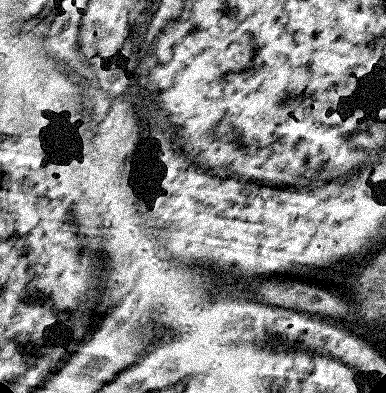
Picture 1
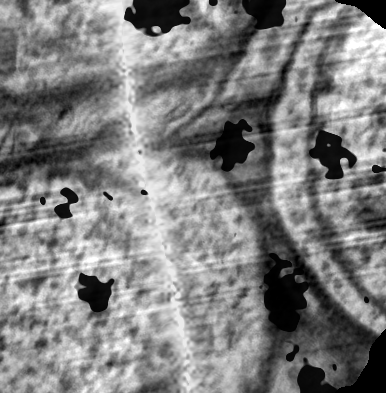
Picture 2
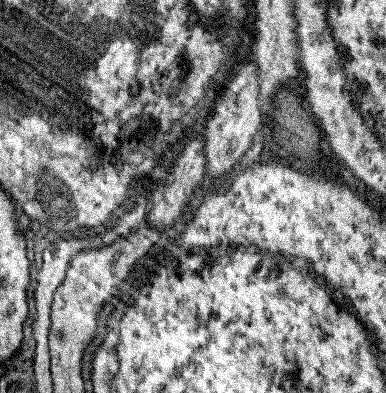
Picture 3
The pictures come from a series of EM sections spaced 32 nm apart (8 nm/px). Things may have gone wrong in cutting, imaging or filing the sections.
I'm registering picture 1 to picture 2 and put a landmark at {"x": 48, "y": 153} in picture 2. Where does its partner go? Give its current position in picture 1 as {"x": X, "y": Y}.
{"x": 135, "y": 97}

